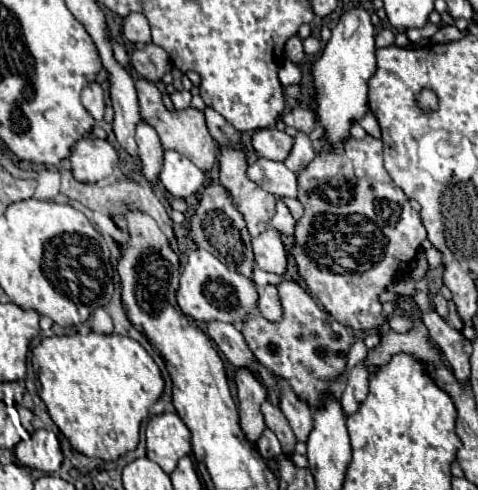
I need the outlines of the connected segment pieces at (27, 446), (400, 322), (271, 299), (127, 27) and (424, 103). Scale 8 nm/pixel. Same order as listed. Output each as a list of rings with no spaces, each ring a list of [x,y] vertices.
[[[44,429],[35,430],[31,440],[19,442],[15,446],[15,456],[21,466],[27,466],[39,472],[57,472],[63,462],[57,436]]]
[[[397,314],[390,316],[387,322],[390,328],[398,333],[407,332],[412,328],[412,322],[408,318]]]
[[[269,284],[259,288],[259,312],[271,322],[277,322],[281,318],[283,310],[281,310],[281,302],[279,302],[279,294],[275,286]]]
[[[137,12],[125,17],[123,34],[132,43],[141,42],[147,44],[152,42],[149,22],[147,22],[147,18],[143,14],[137,14]]]
[[[423,90],[421,96],[419,96],[419,104],[421,104],[423,110],[431,112],[431,110],[437,108],[437,96],[435,96],[431,90]]]

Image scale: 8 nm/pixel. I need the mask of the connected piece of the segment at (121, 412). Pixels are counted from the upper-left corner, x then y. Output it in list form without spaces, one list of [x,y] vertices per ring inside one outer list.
[[[89,332],[87,336],[53,336],[41,340],[41,344],[31,350],[31,354],[33,364],[37,364],[37,378],[41,384],[39,396],[45,402],[51,420],[77,452],[89,458],[117,460],[121,454],[137,448],[141,422],[147,418],[151,404],[163,392],[161,372],[137,340],[121,334],[95,332]]]

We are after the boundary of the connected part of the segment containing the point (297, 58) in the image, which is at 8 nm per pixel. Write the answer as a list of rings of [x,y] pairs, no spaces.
[[[293,36],[293,38],[287,40],[287,44],[285,44],[285,56],[287,56],[287,60],[293,62],[293,64],[299,64],[299,62],[303,60],[305,52],[303,52],[301,38],[299,38],[299,36]]]

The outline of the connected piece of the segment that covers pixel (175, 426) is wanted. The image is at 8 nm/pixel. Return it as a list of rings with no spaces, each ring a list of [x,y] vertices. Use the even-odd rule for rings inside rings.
[[[163,412],[149,420],[147,458],[171,474],[181,456],[191,454],[191,432],[175,412]]]

